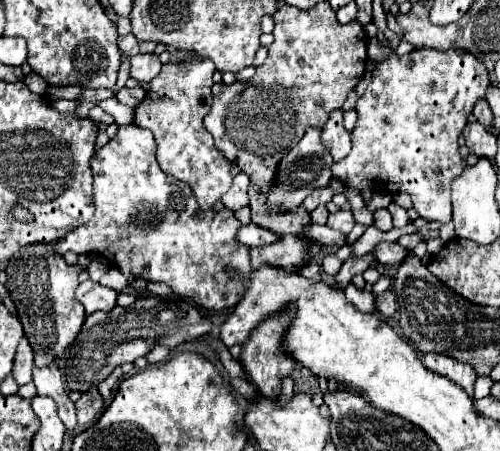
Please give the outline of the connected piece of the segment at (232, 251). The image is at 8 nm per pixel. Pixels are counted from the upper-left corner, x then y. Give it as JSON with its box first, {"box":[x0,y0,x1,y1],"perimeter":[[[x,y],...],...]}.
{"box":[57,125,249,309],"perimeter":[[[137,125],[119,127],[117,135],[91,159],[93,171],[93,201],[95,215],[89,223],[79,225],[65,235],[57,245],[57,253],[73,249],[75,253],[93,253],[105,257],[113,267],[125,275],[133,275],[145,281],[163,281],[171,287],[173,295],[191,301],[203,309],[229,309],[235,307],[249,289],[249,247],[235,241],[241,227],[233,211],[201,211],[191,189],[161,171],[155,159],[155,141],[149,129]]]}

